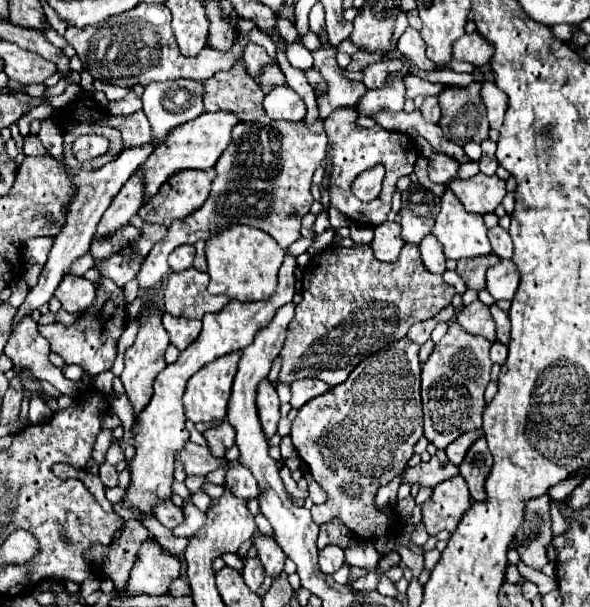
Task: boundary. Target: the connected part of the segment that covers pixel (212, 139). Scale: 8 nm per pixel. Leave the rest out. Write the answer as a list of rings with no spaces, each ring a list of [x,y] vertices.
[[[204,112],[192,122],[184,122],[184,126],[176,126],[164,142],[156,142],[156,150],[152,158],[140,166],[144,172],[144,204],[160,190],[160,186],[180,170],[208,170],[216,164],[220,154],[230,144],[230,132],[236,126],[236,114],[232,112]]]

